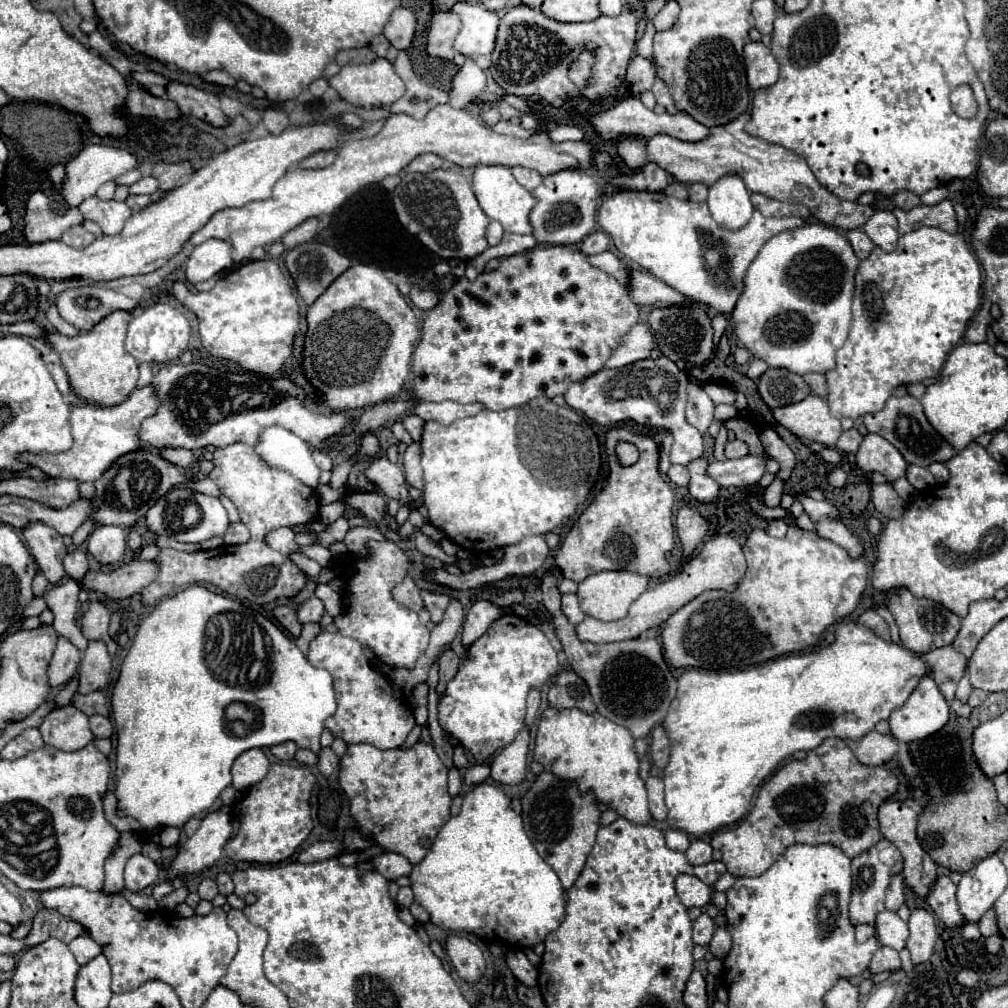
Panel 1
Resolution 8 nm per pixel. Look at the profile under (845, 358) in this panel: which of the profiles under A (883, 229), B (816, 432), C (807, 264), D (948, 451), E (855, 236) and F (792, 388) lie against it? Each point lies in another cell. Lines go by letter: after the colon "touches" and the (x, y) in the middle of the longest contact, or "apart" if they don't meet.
A: touches (886, 250)
B: touches (830, 412)
C: touches (851, 318)
D: touches (878, 410)
E: touches (869, 254)
F: apart

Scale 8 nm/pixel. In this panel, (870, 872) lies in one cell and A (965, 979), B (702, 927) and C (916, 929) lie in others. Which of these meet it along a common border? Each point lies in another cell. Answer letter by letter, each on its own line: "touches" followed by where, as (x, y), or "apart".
A: apart
B: apart
C: apart

